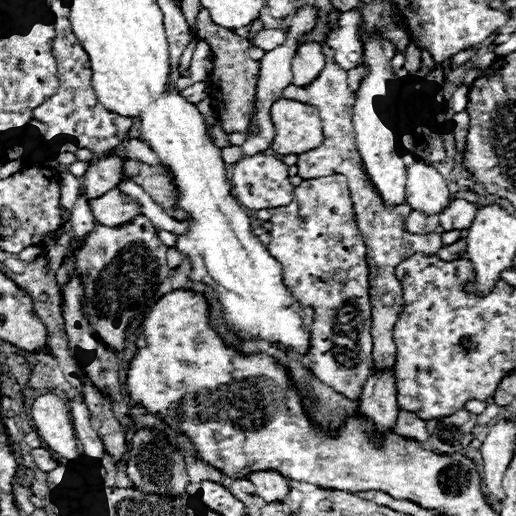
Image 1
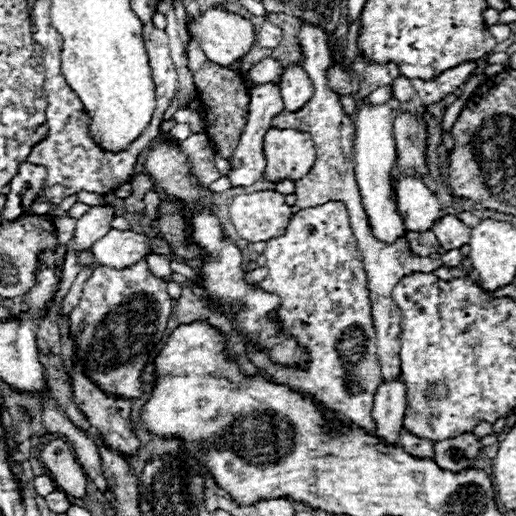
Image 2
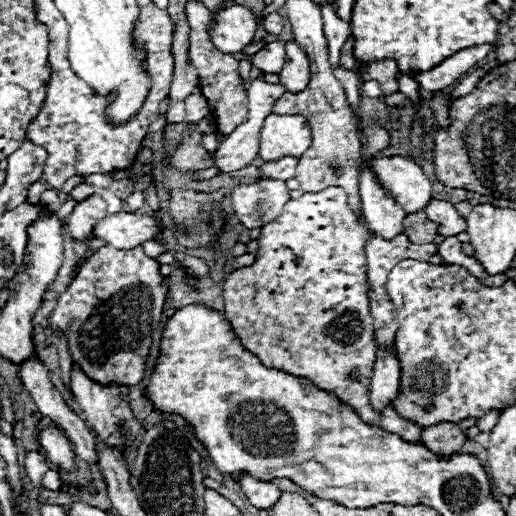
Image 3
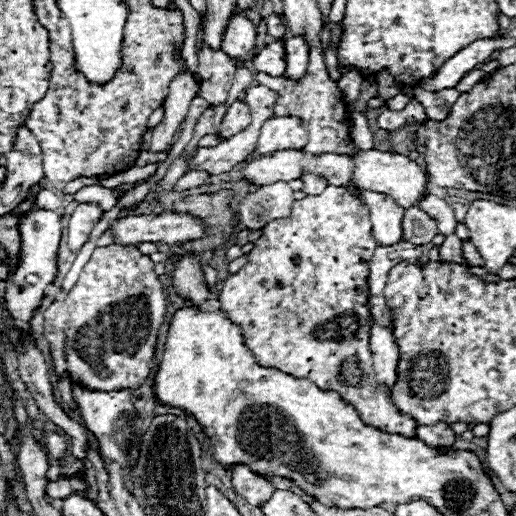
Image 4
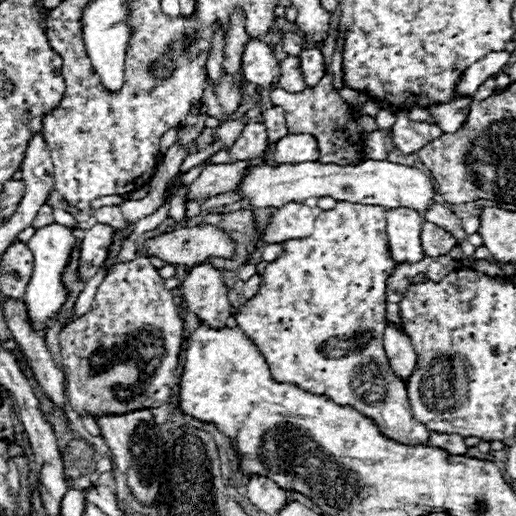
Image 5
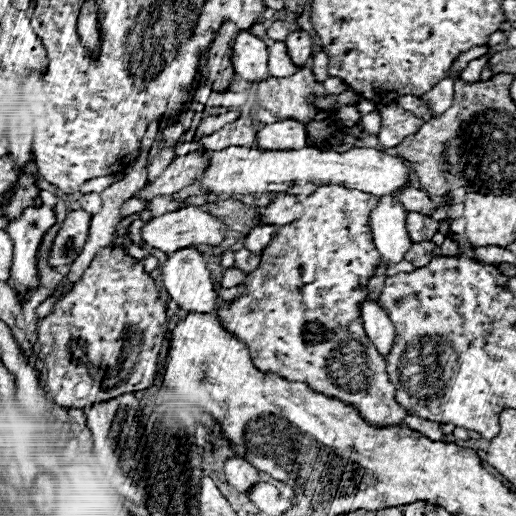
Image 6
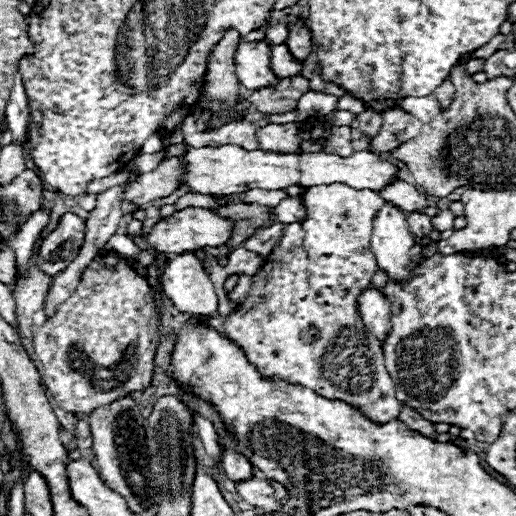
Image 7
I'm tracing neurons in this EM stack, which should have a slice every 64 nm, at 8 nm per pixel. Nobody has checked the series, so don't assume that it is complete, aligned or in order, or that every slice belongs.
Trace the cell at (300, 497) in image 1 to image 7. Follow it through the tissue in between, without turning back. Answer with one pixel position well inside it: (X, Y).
(255, 491)

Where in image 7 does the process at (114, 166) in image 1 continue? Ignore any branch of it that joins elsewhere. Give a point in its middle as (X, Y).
(61, 246)

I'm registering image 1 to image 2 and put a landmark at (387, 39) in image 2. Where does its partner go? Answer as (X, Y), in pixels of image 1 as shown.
(399, 14)

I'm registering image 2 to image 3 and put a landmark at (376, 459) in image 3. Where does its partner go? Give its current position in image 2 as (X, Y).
(382, 472)

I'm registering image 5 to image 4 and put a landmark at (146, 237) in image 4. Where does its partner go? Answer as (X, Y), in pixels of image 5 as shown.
(163, 254)

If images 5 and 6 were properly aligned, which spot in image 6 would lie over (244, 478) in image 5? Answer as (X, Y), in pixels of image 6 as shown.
(224, 463)

